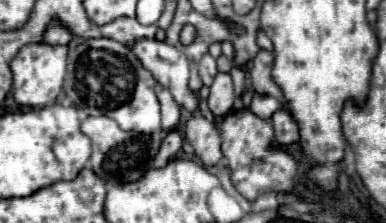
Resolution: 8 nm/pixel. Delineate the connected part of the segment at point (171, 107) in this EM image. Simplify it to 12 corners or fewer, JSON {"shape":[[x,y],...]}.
{"shape":[[156,85],[162,107],[162,129],[172,131],[180,121],[180,105],[166,87]]}

